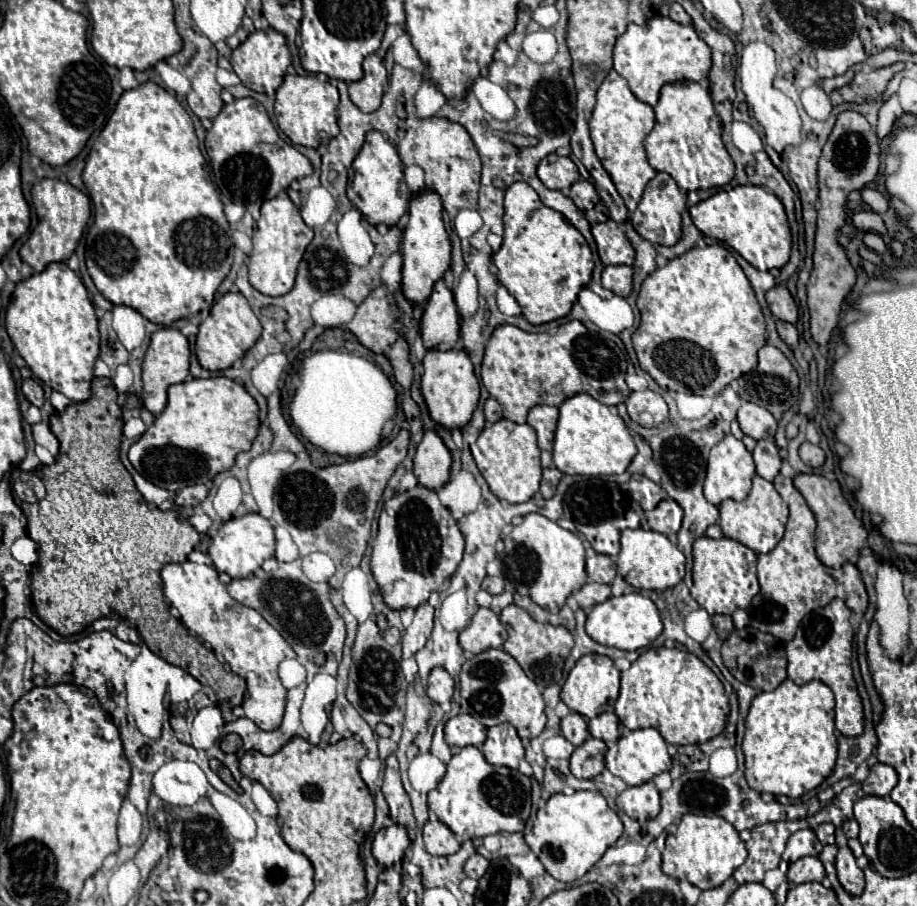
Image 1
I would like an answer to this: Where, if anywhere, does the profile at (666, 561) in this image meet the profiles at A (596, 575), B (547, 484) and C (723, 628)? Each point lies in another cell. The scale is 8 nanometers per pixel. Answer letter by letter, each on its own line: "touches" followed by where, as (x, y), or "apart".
A: touches (616, 565)
B: apart
C: apart

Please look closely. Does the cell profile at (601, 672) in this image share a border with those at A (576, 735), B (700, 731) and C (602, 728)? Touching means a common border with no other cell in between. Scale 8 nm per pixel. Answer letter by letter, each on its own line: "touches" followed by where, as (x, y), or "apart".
A: touches (580, 714)
B: touches (618, 691)
C: touches (599, 714)

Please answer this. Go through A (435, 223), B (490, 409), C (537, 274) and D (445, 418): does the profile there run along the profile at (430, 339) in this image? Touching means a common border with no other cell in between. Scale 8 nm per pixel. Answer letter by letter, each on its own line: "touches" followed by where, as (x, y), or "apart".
A: touches (431, 290)
B: apart
C: apart
D: touches (439, 349)

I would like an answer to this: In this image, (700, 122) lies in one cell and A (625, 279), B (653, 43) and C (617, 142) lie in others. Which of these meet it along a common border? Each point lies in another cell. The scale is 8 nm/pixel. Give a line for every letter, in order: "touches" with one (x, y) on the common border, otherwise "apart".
A: apart
B: touches (673, 82)
C: touches (645, 139)

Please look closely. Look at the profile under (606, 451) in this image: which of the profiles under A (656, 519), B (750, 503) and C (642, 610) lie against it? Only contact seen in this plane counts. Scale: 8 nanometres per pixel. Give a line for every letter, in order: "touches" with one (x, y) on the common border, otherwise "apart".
A: apart
B: apart
C: apart

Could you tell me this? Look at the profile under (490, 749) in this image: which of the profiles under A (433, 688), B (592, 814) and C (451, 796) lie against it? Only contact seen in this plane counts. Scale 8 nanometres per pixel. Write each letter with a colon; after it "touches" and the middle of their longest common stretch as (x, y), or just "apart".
A: apart
B: apart
C: touches (495, 764)

